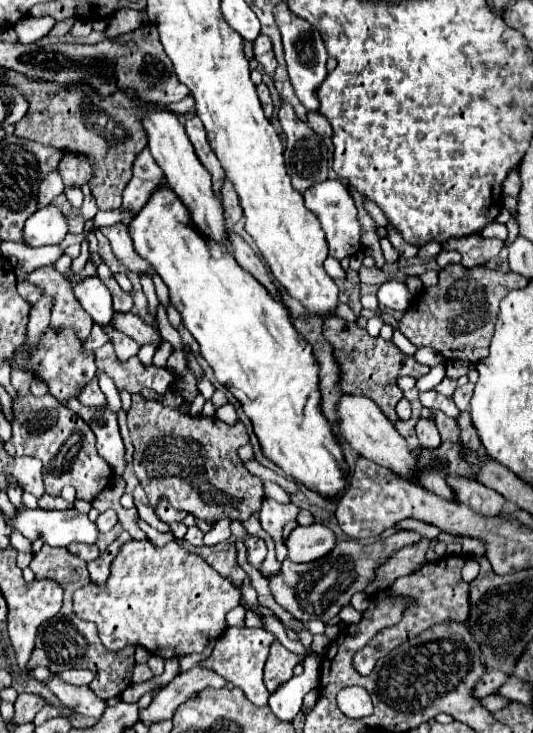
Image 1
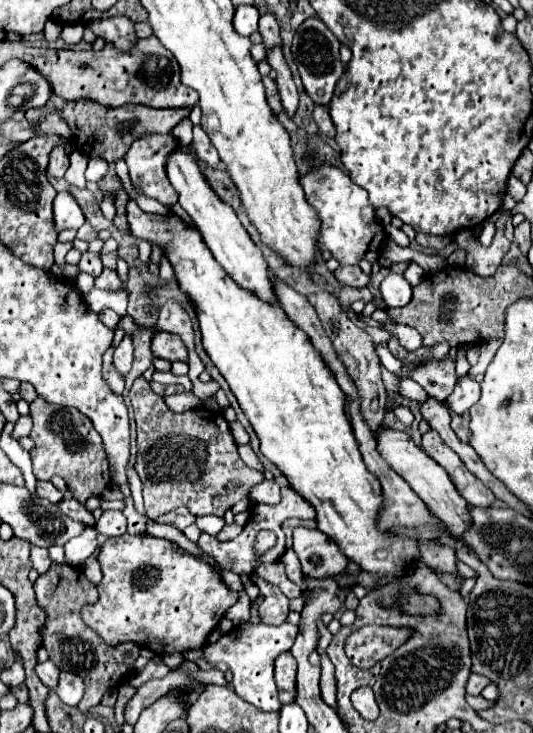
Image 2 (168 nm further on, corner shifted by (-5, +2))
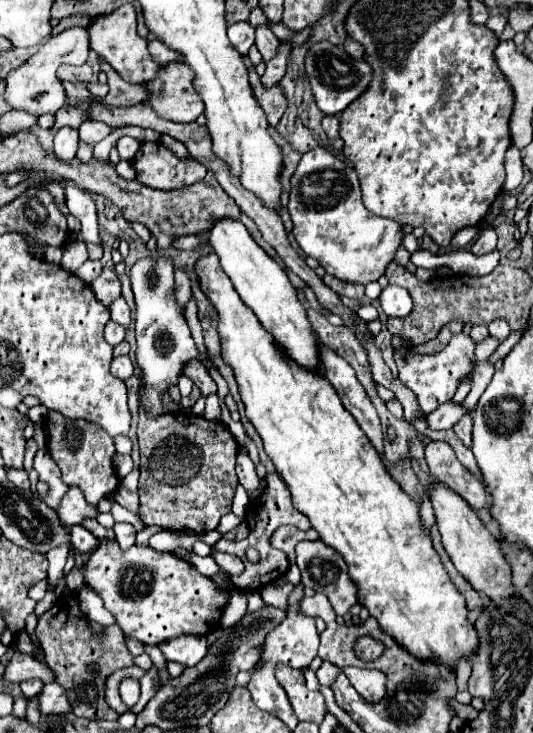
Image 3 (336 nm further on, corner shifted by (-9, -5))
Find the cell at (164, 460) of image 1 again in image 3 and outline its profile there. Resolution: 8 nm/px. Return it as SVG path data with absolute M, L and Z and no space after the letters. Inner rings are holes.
M140 411L138 445L140 445L140 453L150 453L150 457L142 459L140 463L140 483L138 483L140 519L146 525L158 525L172 531L186 529L196 535L216 529L220 523L220 517L230 513L234 489L238 485L238 477L234 471L238 443L228 431L228 427L224 423L212 423L212 421L206 421L204 417L190 415L184 411L166 413L166 415L160 415L160 419L148 419L148 415Z

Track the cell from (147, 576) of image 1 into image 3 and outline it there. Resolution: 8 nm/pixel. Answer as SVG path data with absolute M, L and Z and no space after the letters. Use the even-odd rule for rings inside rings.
M100 541L98 547L90 553L88 561L84 563L84 583L100 595L104 607L116 617L124 635L134 637L146 645L160 645L162 641L178 635L208 635L220 627L224 605L230 599L228 593L222 593L212 579L198 573L198 569L188 561L172 553L154 551L152 547L134 545L128 551L122 551L116 541Z

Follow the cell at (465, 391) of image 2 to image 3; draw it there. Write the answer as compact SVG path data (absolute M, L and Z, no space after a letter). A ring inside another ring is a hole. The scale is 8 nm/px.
M448 401L430 413L426 417L426 423L430 429L452 429L452 425L456 425L456 419L462 419L464 413L466 411L462 405L454 405Z

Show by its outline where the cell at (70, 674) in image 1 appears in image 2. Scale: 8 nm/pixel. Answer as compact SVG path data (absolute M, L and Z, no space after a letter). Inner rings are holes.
M62 670L56 694L60 696L60 700L64 704L76 706L82 700L82 696L84 696L84 678L78 676L78 674L74 674L74 672Z

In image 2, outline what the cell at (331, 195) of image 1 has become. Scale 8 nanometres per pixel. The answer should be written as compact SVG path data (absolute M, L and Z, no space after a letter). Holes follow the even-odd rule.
M322 166L320 170L312 170L300 178L308 204L312 204L322 220L318 246L320 250L332 252L332 256L344 264L358 264L366 252L370 252L374 238L384 232L380 222L376 220L374 208L368 202L368 192L354 184L342 170L332 166Z

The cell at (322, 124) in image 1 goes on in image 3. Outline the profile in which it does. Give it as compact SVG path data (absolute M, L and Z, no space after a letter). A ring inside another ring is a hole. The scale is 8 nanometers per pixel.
M336 115L324 117L324 119L322 119L322 127L324 127L324 131L326 131L332 147L334 147L334 149L342 149L342 139L340 139L340 135L338 135L338 127L340 127L338 117L336 117Z

